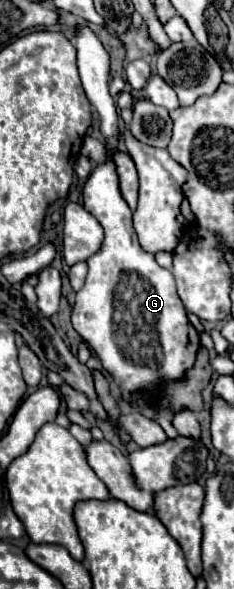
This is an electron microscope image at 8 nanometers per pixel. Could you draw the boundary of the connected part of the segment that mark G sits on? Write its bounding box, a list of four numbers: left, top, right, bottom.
[73,159,201,403]

